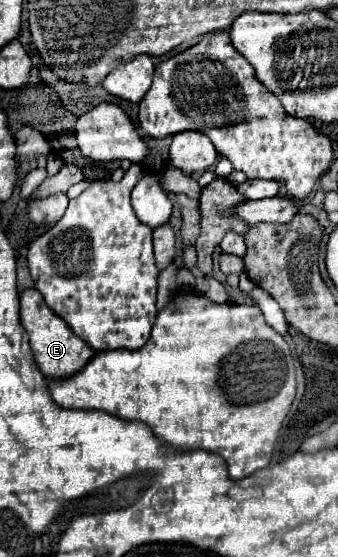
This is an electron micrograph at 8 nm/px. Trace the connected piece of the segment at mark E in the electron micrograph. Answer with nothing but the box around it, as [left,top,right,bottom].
[21,289,95,379]

